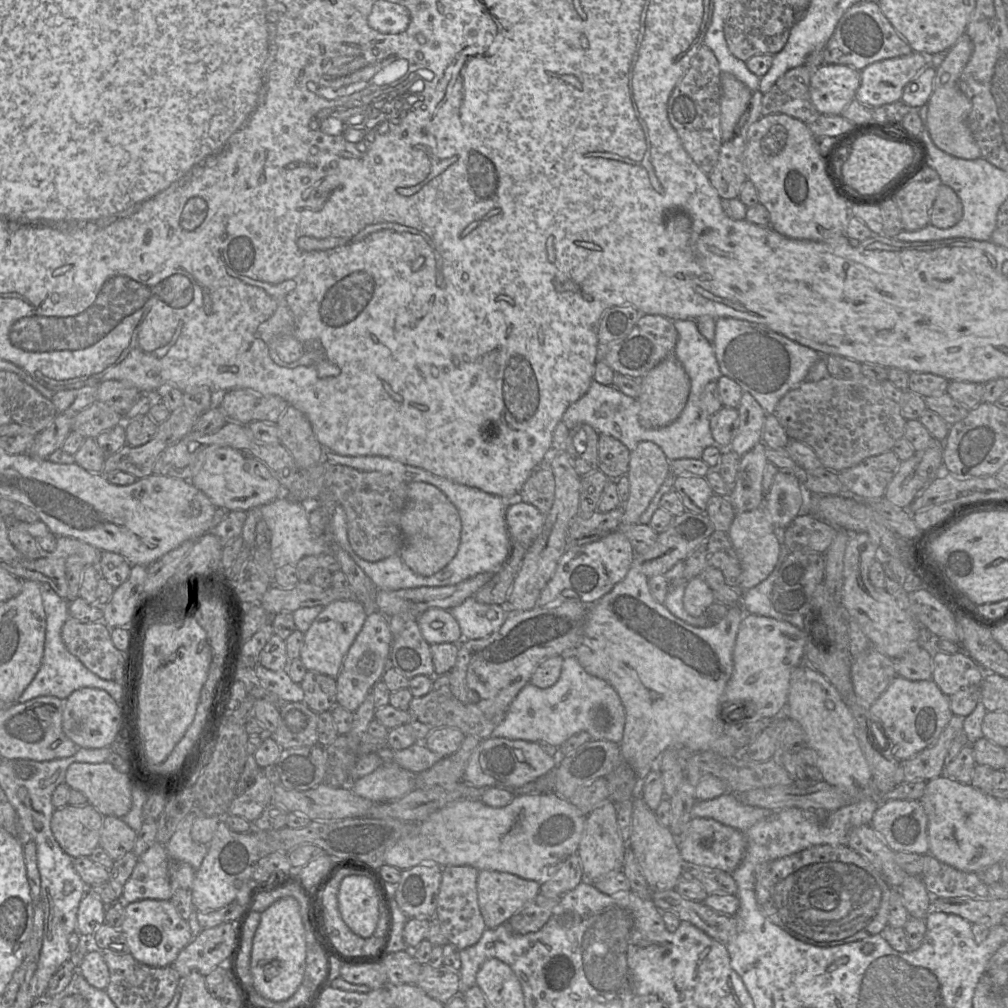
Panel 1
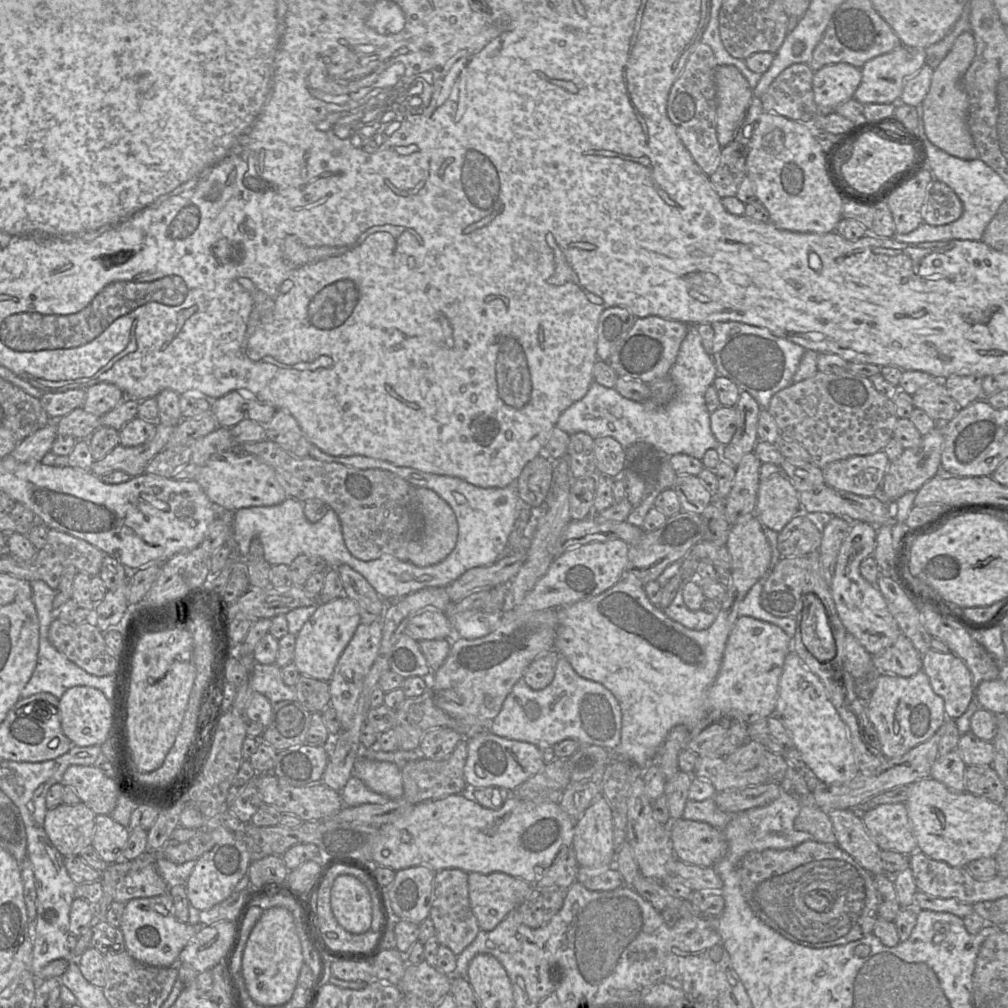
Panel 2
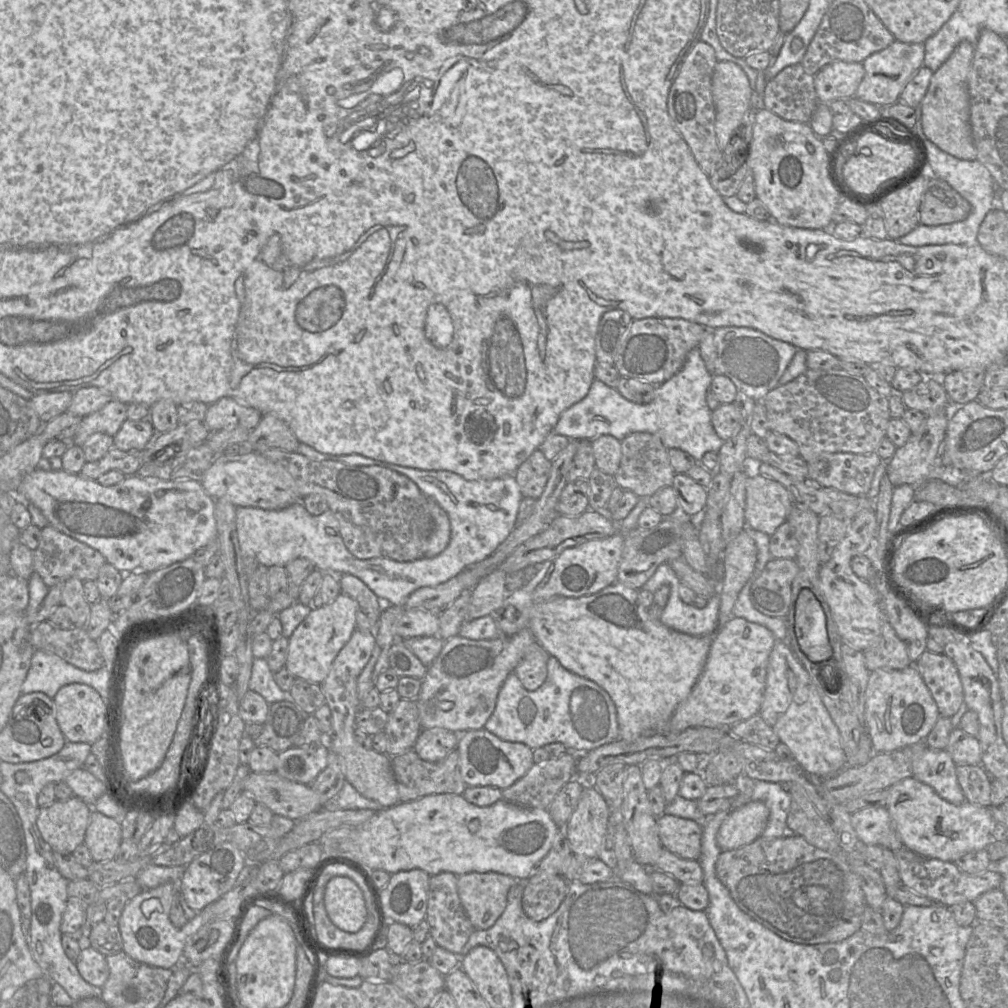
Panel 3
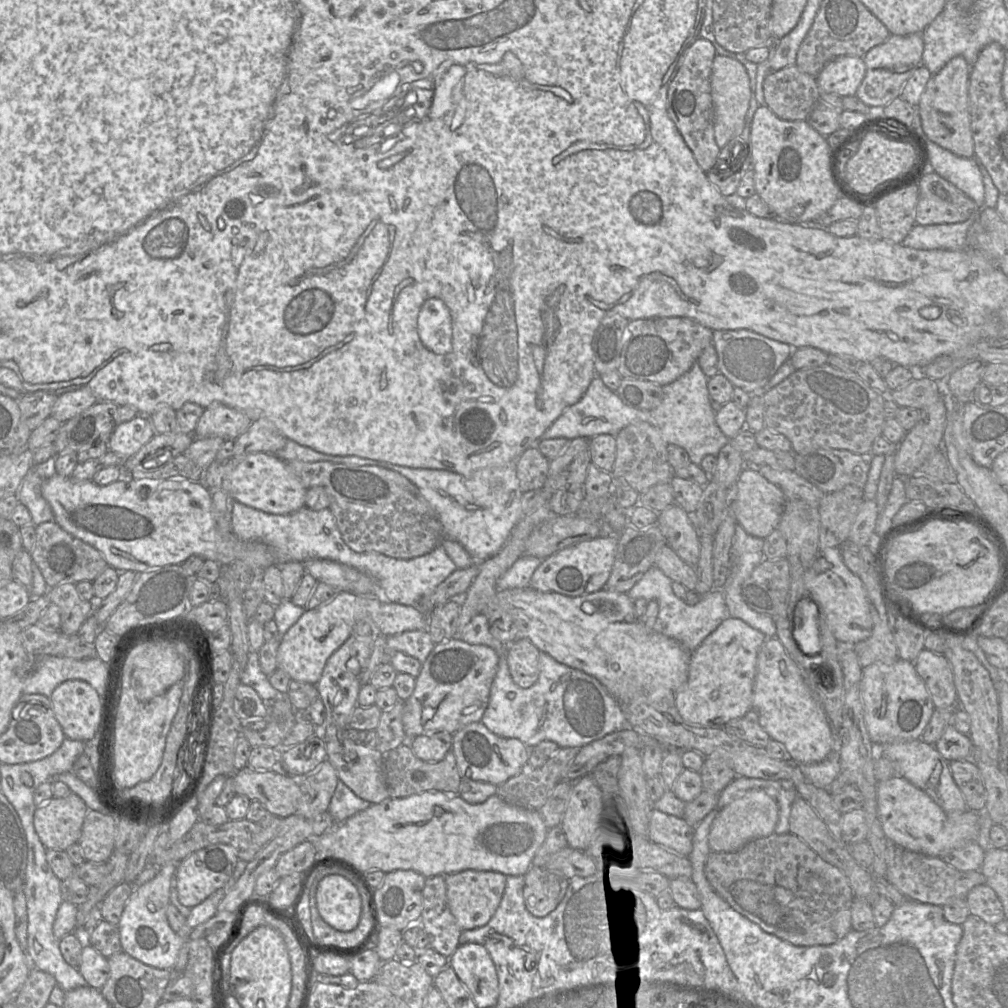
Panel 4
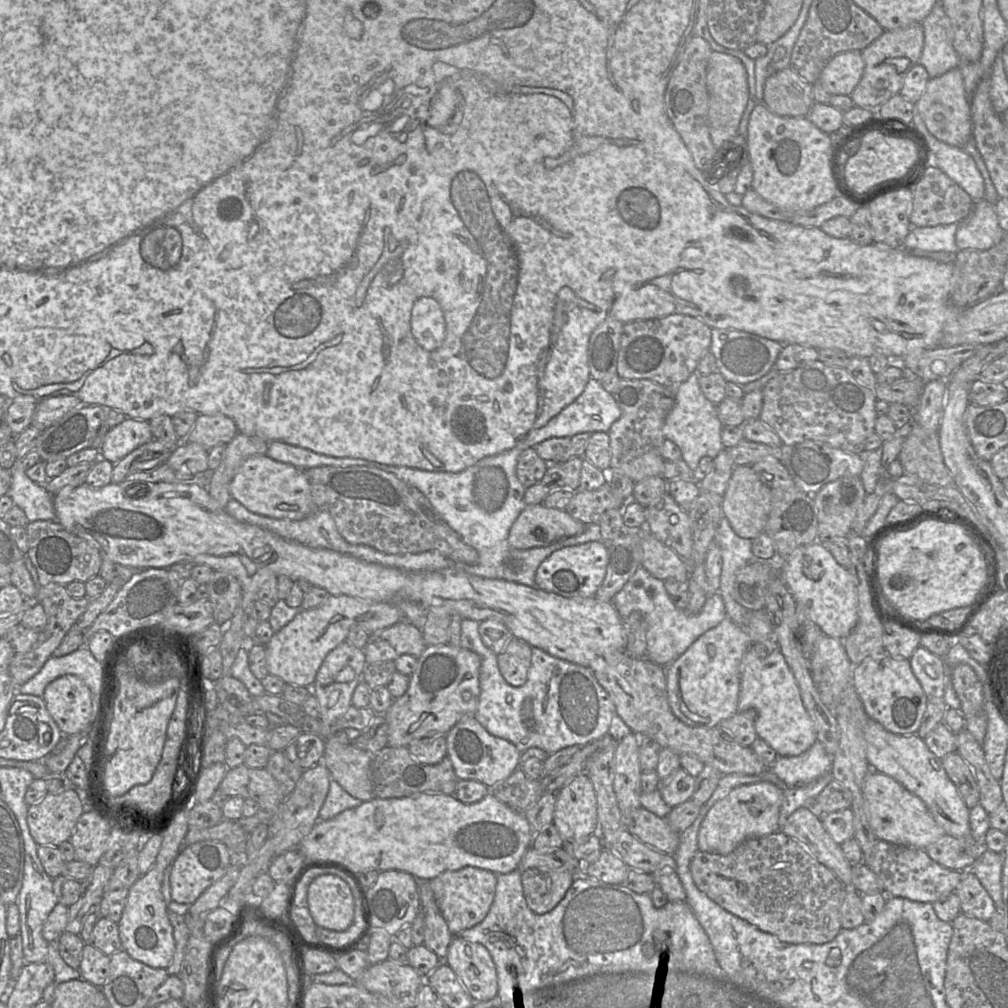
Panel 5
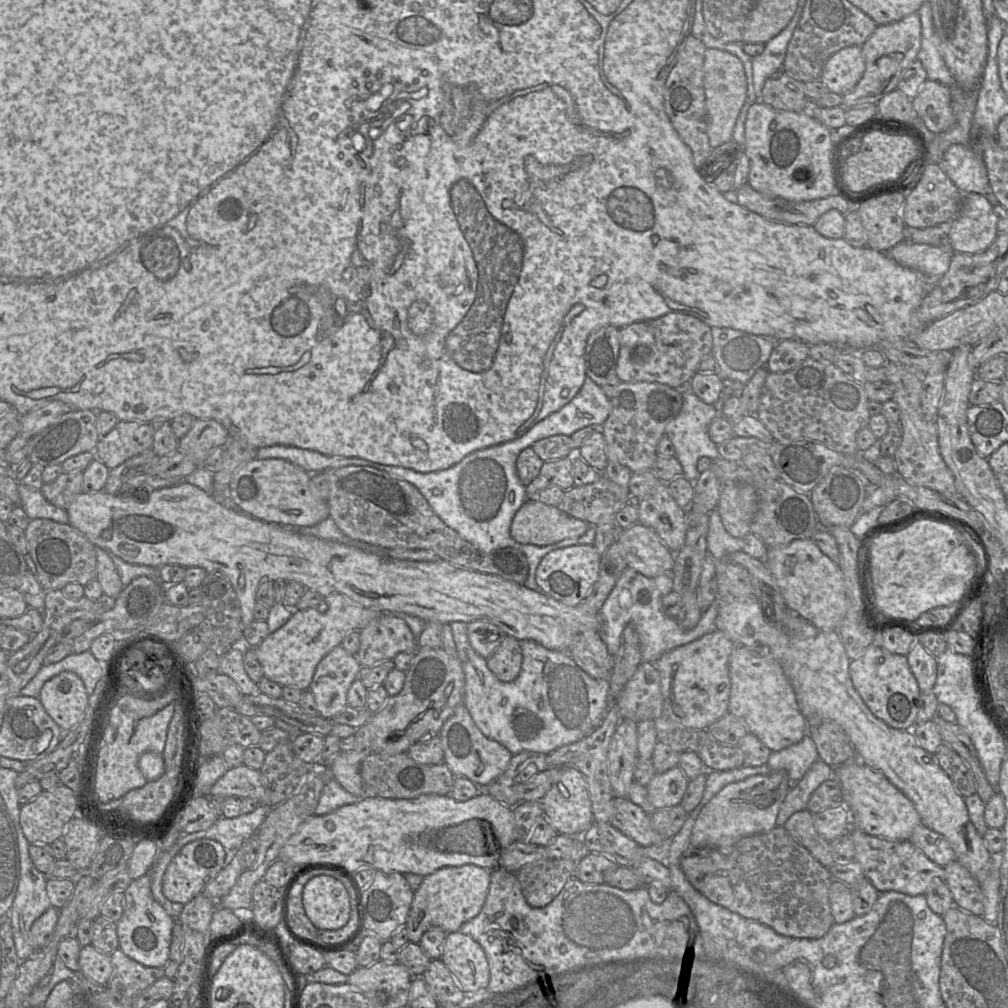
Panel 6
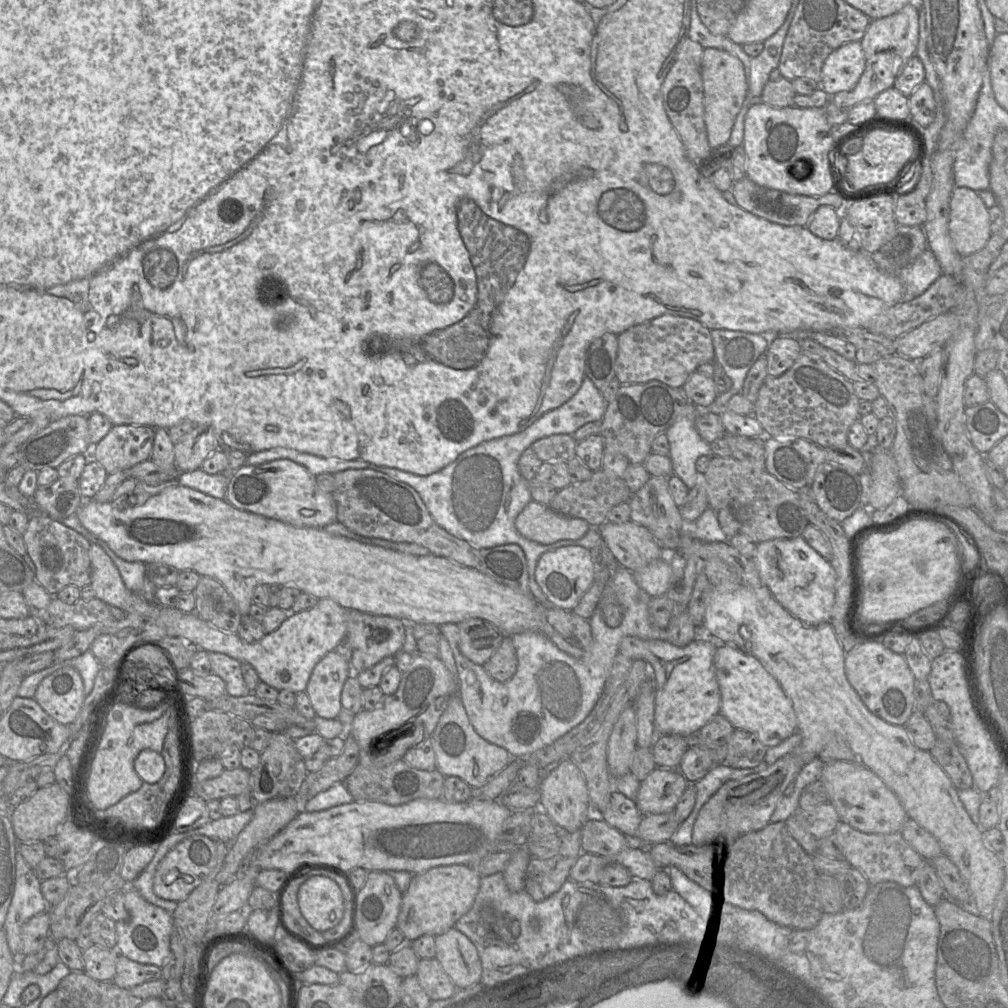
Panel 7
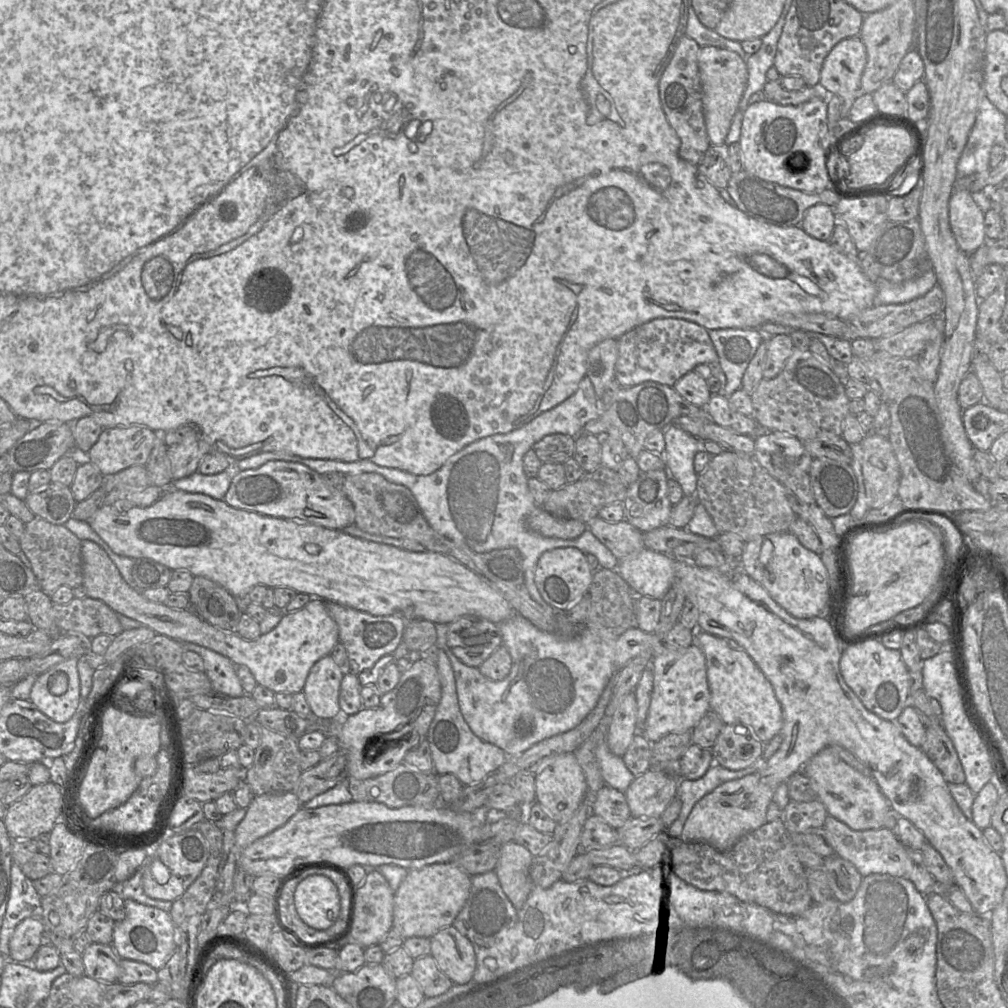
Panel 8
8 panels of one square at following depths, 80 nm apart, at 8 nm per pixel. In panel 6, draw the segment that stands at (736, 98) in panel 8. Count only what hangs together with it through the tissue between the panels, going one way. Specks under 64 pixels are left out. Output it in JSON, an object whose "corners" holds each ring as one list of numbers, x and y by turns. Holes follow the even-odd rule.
{"corners":[[707,48,704,60,704,89,708,111,708,137,712,149,733,139,741,108,747,100,747,77,741,60,724,50]]}

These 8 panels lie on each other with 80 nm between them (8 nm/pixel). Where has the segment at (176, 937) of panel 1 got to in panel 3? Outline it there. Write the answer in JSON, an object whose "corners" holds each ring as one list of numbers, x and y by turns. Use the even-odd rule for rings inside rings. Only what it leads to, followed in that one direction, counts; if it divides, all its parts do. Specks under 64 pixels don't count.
{"corners":[[167,882,155,888,144,889,141,893,129,899,120,917,118,928,123,941,123,952,128,954,137,962,152,967,174,969,182,961,182,954,187,940,196,933,202,926,209,923,209,907,197,912,195,917,188,920,182,927,175,927,169,918,172,901,176,895,173,882]]}

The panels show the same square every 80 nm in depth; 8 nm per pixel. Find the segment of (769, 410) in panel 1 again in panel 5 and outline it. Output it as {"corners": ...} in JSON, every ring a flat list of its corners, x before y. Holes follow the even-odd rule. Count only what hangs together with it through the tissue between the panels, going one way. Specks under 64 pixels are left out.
{"corners":[[711,329,711,344,709,351,717,363,717,372,727,382,737,385,757,381,766,375,775,365,783,345,756,334,735,329]]}

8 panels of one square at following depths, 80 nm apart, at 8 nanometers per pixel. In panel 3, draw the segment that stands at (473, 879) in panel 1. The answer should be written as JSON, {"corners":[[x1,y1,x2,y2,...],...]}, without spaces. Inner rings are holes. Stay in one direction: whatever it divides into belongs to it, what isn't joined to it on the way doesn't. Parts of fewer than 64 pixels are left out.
{"corners":[[450,872,431,876,426,920,430,927,430,935,437,945,459,956,475,928,460,901,457,880,458,876]]}

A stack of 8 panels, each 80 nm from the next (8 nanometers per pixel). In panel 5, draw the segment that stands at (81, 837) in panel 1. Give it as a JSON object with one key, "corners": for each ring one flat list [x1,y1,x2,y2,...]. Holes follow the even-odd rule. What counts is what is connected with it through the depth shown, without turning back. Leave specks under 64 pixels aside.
{"corners":[[67,789,59,794,47,793,40,801,30,805,27,813,29,831,38,845,58,847,69,841,76,823,84,813,84,806,75,789]]}

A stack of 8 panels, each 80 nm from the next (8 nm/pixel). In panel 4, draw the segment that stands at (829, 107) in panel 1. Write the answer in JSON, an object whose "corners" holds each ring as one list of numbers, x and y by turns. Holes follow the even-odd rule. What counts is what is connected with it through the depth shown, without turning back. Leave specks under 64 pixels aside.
{"corners":[[843,55,827,63,816,77,820,93,854,96,866,74,863,57]]}

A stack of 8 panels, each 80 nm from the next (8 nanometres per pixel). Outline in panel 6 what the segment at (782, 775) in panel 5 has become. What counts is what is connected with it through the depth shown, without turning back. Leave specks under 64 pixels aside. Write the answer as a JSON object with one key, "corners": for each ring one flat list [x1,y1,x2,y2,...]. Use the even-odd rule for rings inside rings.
{"corners":[[805,735,796,744,780,751,772,751,767,764,771,771,784,771,790,782,797,783,818,759,814,740,809,735]]}

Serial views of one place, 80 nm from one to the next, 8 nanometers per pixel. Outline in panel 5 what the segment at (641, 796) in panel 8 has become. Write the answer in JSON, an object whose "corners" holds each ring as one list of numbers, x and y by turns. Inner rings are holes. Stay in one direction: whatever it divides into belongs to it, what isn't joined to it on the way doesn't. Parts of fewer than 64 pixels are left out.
{"corners":[[681,767,660,782,658,791,664,802,671,808,691,800,695,788,695,778]]}

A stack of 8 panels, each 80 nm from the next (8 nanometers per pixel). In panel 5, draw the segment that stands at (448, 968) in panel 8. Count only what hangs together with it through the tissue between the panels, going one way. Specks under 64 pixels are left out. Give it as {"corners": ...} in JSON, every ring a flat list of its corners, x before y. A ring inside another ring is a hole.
{"corners":[[454,936,442,962,450,966,475,1001,486,1001,496,996,496,967,482,944]]}

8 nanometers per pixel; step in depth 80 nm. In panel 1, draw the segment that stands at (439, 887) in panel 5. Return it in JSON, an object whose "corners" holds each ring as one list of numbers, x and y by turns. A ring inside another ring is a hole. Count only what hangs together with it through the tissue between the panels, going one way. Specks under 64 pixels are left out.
{"corners":[[479,871,478,904,486,928,506,923,540,893,540,884,514,874]]}

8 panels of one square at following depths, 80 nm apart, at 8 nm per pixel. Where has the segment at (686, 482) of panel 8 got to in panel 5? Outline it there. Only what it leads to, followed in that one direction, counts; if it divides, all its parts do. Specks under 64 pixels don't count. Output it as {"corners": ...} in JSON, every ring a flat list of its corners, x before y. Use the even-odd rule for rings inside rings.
{"corners":[[694,372,690,377,679,384,675,389,675,404,665,418,663,435,675,443,681,450,682,460,696,474,696,481,705,474,700,474,698,469,702,457,714,459,724,449,721,441,722,425,717,414,717,406,710,402,702,393,699,386,699,374]]}

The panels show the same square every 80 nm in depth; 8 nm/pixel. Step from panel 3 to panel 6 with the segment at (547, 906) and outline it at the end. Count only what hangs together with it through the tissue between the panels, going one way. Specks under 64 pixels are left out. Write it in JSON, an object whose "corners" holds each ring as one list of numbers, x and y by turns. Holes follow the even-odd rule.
{"corners":[[547,859,525,865,516,875,527,903,541,908,561,892,575,868,573,860]]}

